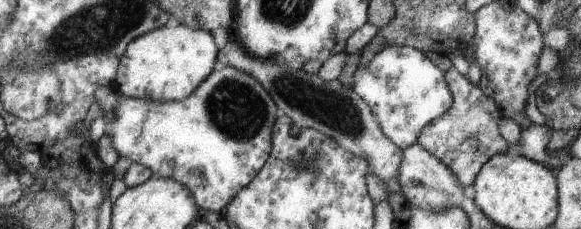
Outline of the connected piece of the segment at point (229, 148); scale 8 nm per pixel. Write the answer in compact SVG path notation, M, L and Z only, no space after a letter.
M230 66L220 67L218 71L214 70L204 81L200 84L194 93L191 93L186 99L175 101L166 100L164 102L150 101L148 99L142 100L138 98L126 98L121 95L119 106L116 108L114 119L108 122L106 119L106 133L112 137L112 145L118 150L119 157L130 159L133 163L149 166L153 173L157 176L171 177L176 181L182 182L185 186L190 188L193 193L194 201L204 209L204 211L222 212L226 208L229 201L237 197L237 193L242 188L246 188L257 177L257 173L265 167L269 161L269 157L273 151L273 125L276 124L279 117L277 111L277 104L273 97L266 95L266 88L254 76L244 73L242 70Z

